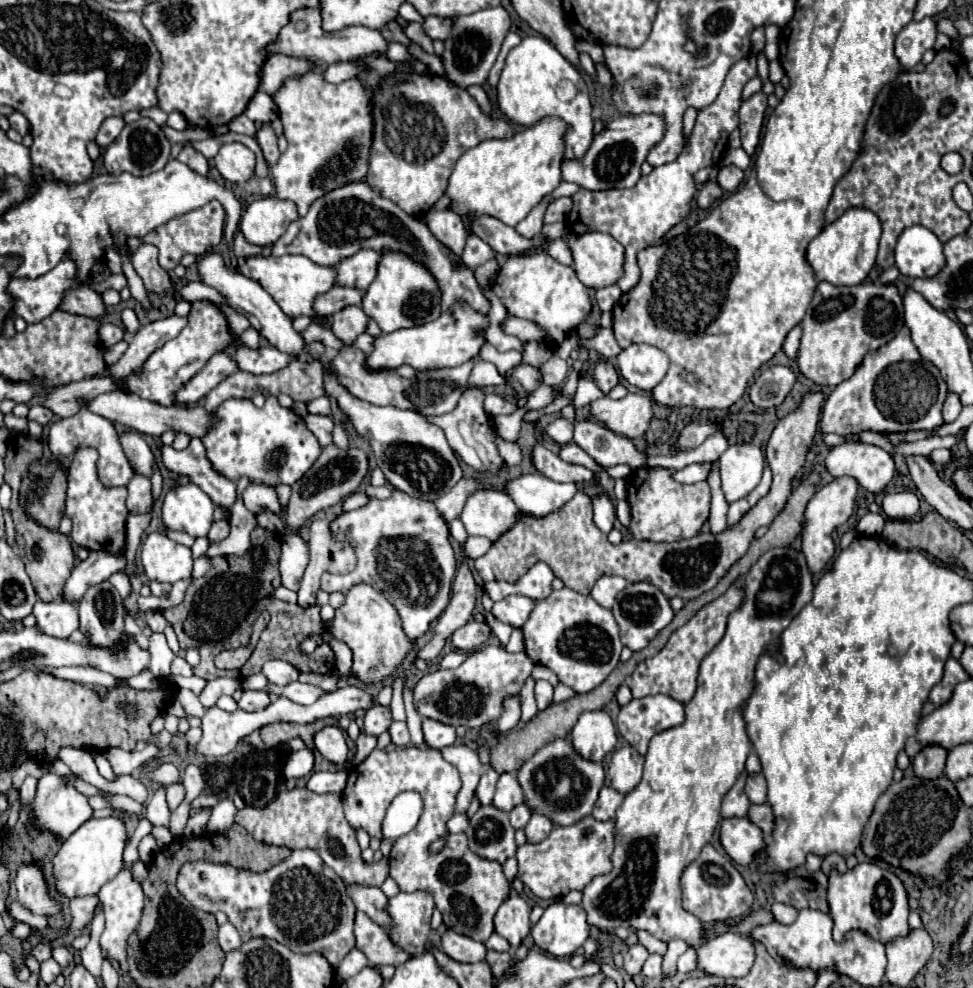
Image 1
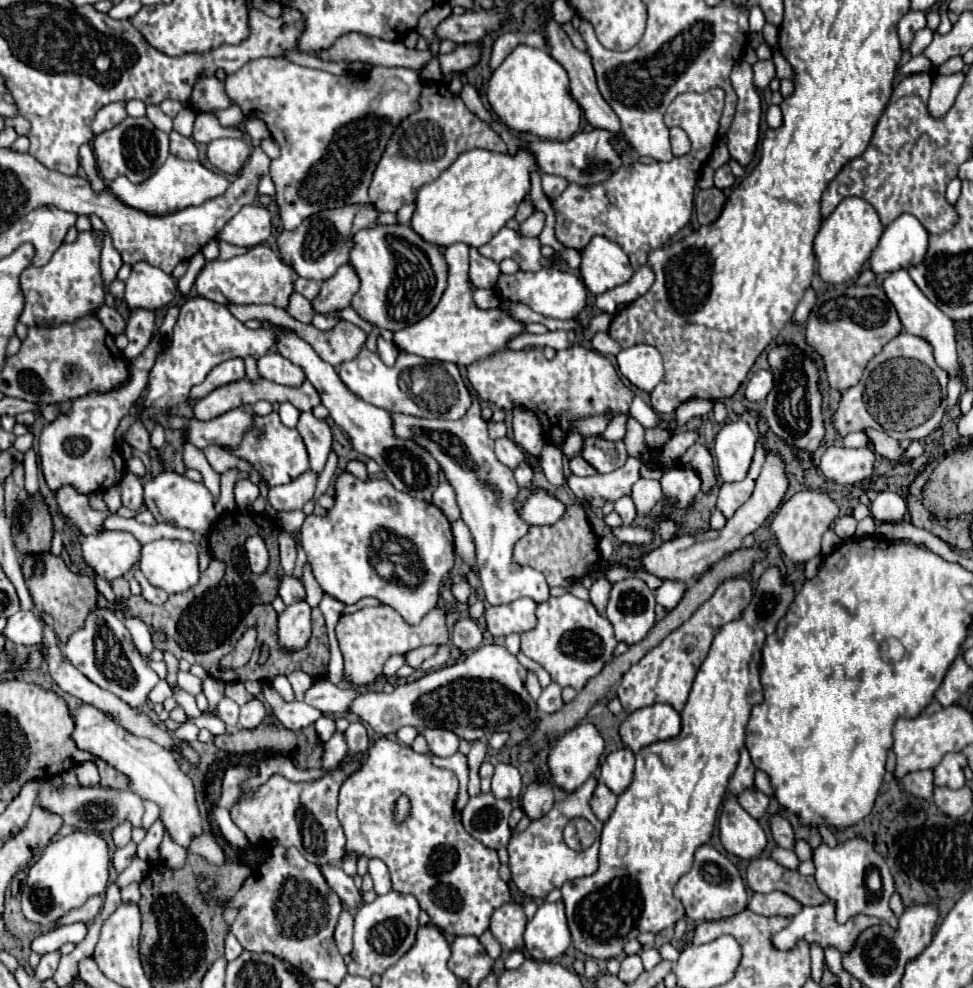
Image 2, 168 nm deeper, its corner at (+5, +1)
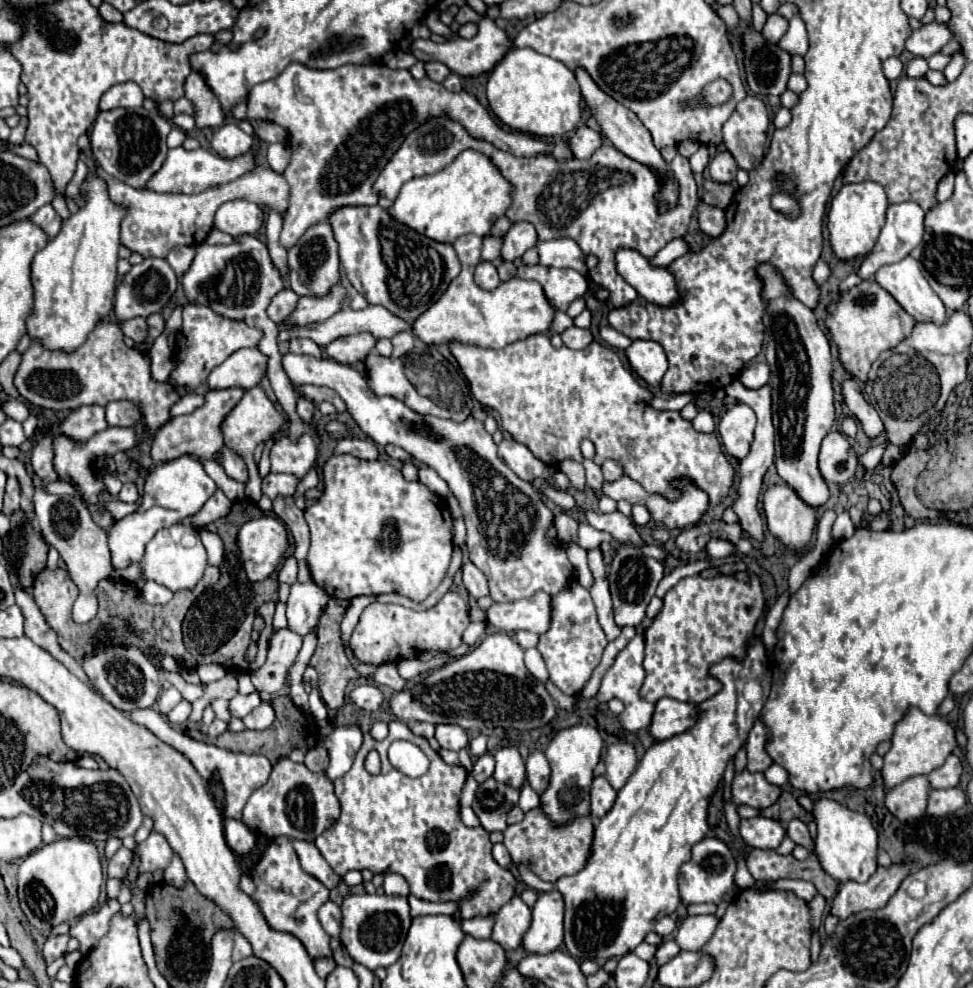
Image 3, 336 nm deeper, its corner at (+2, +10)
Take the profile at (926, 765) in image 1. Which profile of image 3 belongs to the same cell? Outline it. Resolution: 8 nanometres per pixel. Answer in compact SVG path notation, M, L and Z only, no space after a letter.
M914 776L902 782L900 786L892 788L886 794L884 804L900 822L910 822L910 820L918 820L924 816L928 794L930 794L928 778Z

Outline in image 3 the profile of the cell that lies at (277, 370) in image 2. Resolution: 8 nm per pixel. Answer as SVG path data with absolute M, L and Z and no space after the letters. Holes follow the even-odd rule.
M288 352L282 358L282 366L294 386L316 384L336 390L346 402L348 412L356 424L376 444L394 444L404 448L412 454L414 460L430 466L440 474L442 480L446 480L464 514L470 560L488 578L490 596L494 602L516 602L520 598L530 598L538 590L556 596L562 588L566 588L572 578L572 564L564 546L552 546L552 542L546 538L546 530L550 530L554 524L554 514L544 506L532 484L520 480L500 460L496 454L496 444L484 430L482 422L474 420L472 416L460 424L436 416L422 416L392 396L376 396L368 388L366 376L362 376L352 366L338 364L328 358L318 360L314 356L298 356ZM496 474L506 480L504 492L496 492L492 486ZM528 516L530 526L524 520ZM500 536L506 536L506 542L496 542ZM498 546L506 546L506 552L500 554Z

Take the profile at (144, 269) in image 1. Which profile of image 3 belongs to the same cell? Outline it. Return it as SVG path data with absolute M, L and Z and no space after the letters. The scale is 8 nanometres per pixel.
M146 258L142 264L132 266L132 270L120 280L120 284L116 288L114 314L116 314L118 324L122 324L130 318L136 318L136 316L148 318L150 314L160 312L168 304L170 296L176 292L176 286L178 286L178 276L170 268L170 264L162 258Z

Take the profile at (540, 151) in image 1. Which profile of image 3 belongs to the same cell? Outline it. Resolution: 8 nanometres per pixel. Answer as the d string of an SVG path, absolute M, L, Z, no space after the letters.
M464 150L444 170L406 182L388 208L388 214L418 234L426 234L436 242L454 244L454 240L464 234L486 236L510 204L512 184L498 172L490 158L474 150Z

